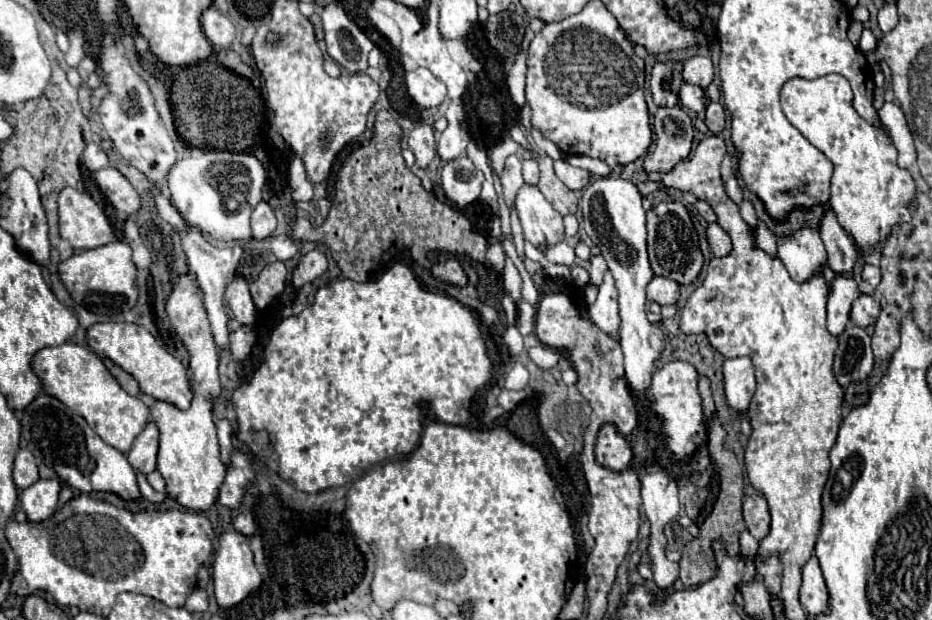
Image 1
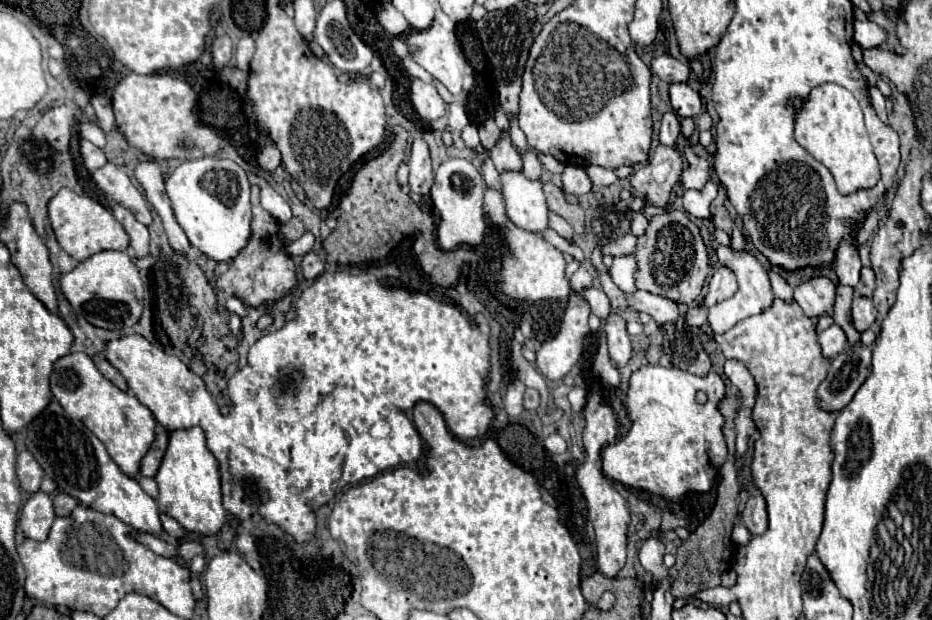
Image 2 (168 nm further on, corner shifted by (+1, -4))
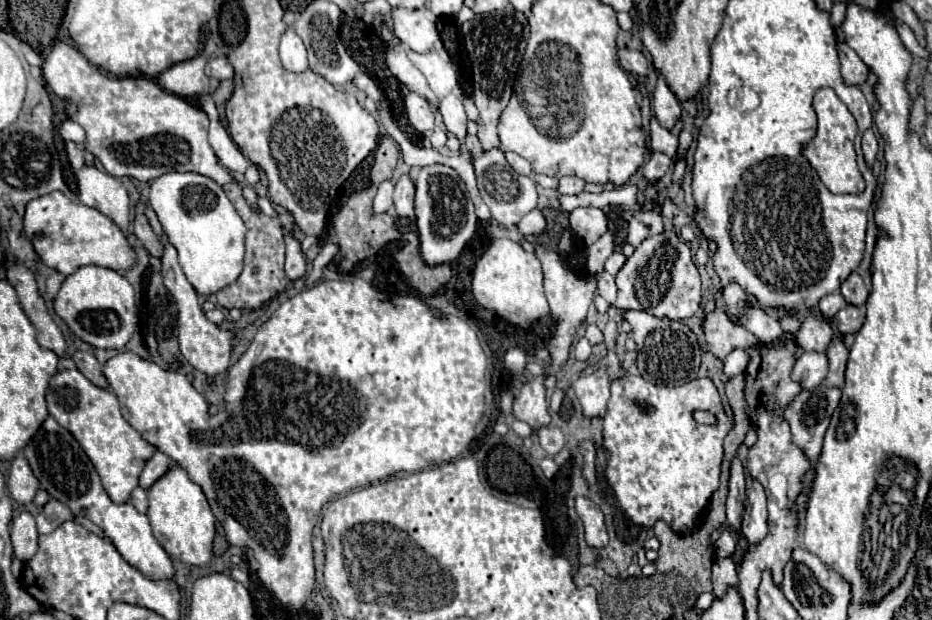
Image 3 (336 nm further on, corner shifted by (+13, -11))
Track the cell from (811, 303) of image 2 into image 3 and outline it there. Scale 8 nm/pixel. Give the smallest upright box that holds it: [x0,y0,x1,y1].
[796,317,834,353]

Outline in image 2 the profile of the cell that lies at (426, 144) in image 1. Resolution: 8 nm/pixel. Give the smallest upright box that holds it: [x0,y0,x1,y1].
[410,138,434,194]

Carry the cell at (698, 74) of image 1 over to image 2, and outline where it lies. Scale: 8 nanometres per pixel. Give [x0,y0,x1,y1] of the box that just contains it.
[652,54,690,84]

